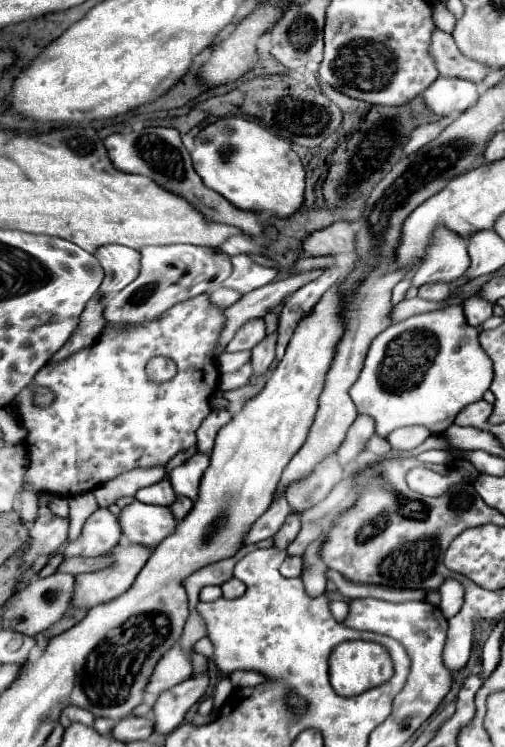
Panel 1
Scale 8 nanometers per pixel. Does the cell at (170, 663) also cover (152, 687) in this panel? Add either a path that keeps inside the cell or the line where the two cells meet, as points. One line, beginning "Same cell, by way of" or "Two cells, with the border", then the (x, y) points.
Same cell, by way of (167, 679)

